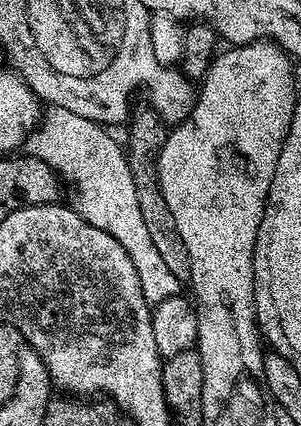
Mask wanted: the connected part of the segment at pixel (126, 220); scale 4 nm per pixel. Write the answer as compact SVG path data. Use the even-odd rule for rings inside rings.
M51 107L42 114L41 120L35 126L32 133L27 136L25 142L26 156L41 159L41 163L47 163L53 167L53 171L59 174L64 182L67 181L79 194L73 200L73 208L93 227L101 227L125 249L133 259L133 267L137 267L137 279L141 279L141 291L149 303L158 303L176 296L180 292L181 283L169 266L161 259L157 246L153 239L149 239L149 231L145 228L145 219L141 216L141 203L137 203L137 183L133 183L133 171L127 162L127 154L124 146L119 145L110 137L104 126L95 121L84 119L74 111L65 111L65 107Z

